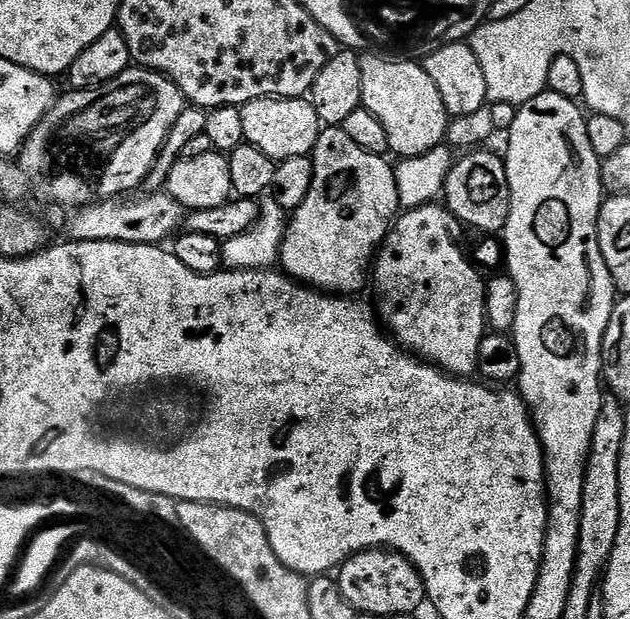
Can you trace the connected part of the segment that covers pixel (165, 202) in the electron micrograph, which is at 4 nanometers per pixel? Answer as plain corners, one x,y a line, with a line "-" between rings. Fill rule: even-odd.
141,193
136,197
106,199
104,203
79,207
70,215
73,216
65,227
66,233
69,234
66,236
78,243
111,241
161,245
172,240
182,230
187,219
187,208
179,201
175,201
175,197
171,197
168,193
-
137,197
138,199
133,199

